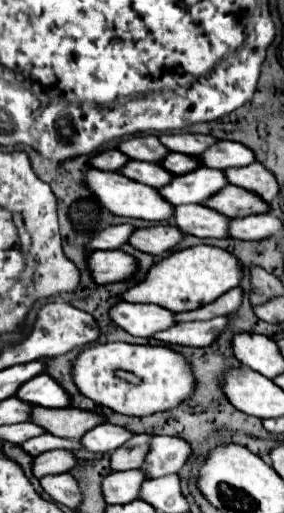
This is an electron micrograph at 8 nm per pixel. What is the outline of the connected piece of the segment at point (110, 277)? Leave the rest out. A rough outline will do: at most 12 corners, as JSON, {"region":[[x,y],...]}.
{"region":[[122,250],[88,256],[92,278],[114,284],[138,272],[138,260]]}

